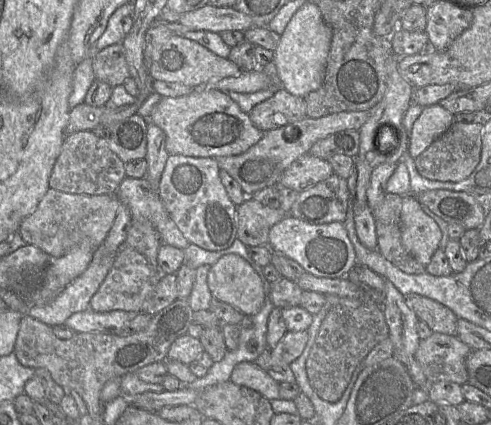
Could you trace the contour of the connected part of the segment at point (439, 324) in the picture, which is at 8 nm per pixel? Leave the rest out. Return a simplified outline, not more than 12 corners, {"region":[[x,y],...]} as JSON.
{"region":[[419,294],[405,300],[433,332],[456,336],[451,309]]}

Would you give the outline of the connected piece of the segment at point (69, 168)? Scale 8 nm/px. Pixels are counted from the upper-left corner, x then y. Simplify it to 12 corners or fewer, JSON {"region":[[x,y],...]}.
{"region":[[93,131],[68,134],[49,178],[114,194],[125,163]]}

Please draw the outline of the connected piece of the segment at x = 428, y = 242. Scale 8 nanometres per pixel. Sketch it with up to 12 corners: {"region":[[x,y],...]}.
{"region":[[415,195],[402,196],[401,240],[425,267],[441,230]]}

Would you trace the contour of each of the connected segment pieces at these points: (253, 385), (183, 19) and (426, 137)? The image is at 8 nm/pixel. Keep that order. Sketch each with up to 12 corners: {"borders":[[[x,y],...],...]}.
{"borders":[[[252,362],[237,364],[230,380],[279,399],[279,382]],[[207,5],[177,13],[164,7],[152,24],[173,34],[245,30],[252,18],[233,7]],[[439,103],[414,121],[408,153],[414,159],[453,124]]]}

